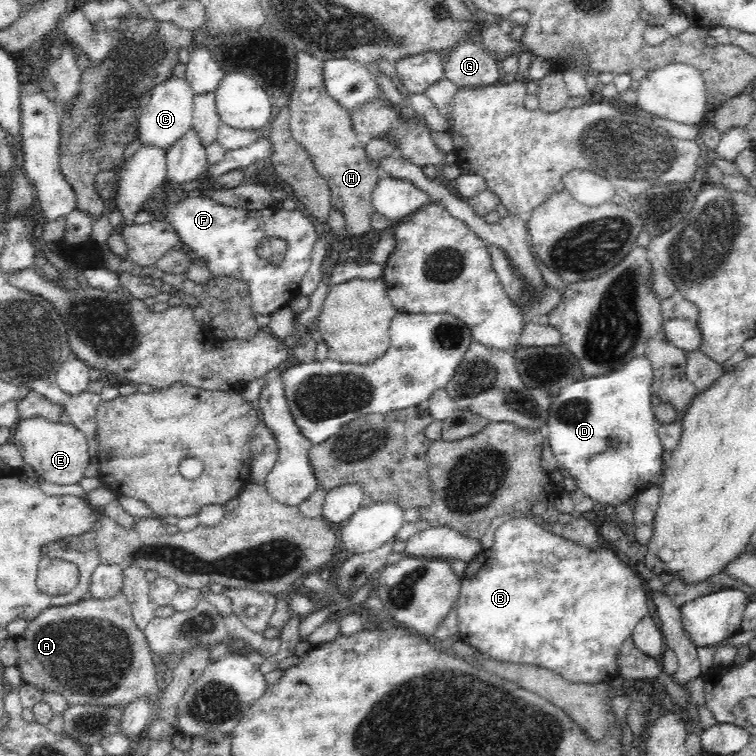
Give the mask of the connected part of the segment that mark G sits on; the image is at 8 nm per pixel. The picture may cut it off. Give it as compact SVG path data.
M470 38L454 49L452 53L442 54L442 56L444 58L444 69L446 69L446 81L452 82L457 88L480 87L501 82L502 75L498 58L484 51L477 38Z

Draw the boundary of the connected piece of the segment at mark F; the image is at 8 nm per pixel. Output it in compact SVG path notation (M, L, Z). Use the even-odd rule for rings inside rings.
M191 195L180 202L168 202L169 206L162 213L162 220L170 222L174 227L182 244L186 244L192 252L200 256L205 262L205 266L212 275L232 276L232 278L242 278L244 282L248 282L249 292L251 294L251 309L254 314L271 315L275 310L286 307L299 297L299 288L302 278L306 276L306 271L310 268L310 258L312 258L312 250L314 244L318 240L318 231L316 230L315 219L304 216L302 212L294 210L284 210L284 208L262 208L260 210L246 210L245 208L234 208L233 206L224 206L218 204L210 197L200 197ZM264 238L282 238L288 244L288 252L282 260L282 264L268 264L266 260L258 258L256 254L256 246L264 240Z

